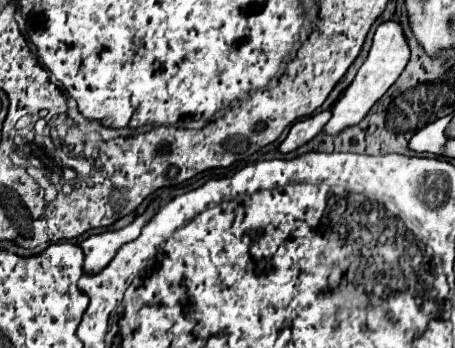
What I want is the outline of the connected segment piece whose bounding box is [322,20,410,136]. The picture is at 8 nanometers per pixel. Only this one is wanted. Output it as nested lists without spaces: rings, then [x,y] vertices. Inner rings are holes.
[[[382,22],[378,28],[376,28],[376,34],[374,34],[374,42],[372,42],[372,48],[368,52],[368,58],[366,62],[360,66],[356,78],[352,80],[352,84],[344,90],[344,94],[336,100],[334,108],[332,108],[332,118],[328,120],[328,124],[322,128],[324,134],[328,136],[336,136],[340,134],[342,130],[350,128],[350,126],[356,126],[364,120],[364,116],[370,112],[370,108],[384,96],[384,92],[398,80],[398,76],[402,74],[402,70],[406,68],[408,64],[408,58],[410,58],[410,48],[406,44],[406,38],[402,34],[402,26],[398,22]]]

